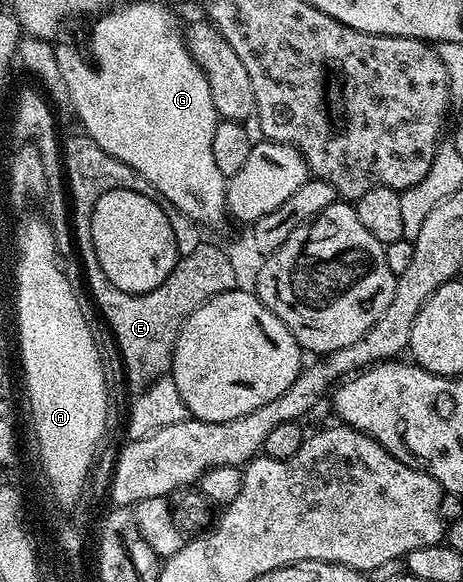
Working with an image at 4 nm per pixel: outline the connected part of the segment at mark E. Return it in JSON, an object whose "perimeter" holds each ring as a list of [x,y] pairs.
{"perimeter":[[[200,244],[188,253],[185,251],[168,278],[150,292],[120,290],[104,274],[96,256],[80,262],[80,268],[86,274],[95,309],[114,335],[126,372],[126,387],[134,394],[146,391],[171,371],[175,342],[187,317],[212,297],[237,289],[230,258],[223,247],[214,244]]]}

